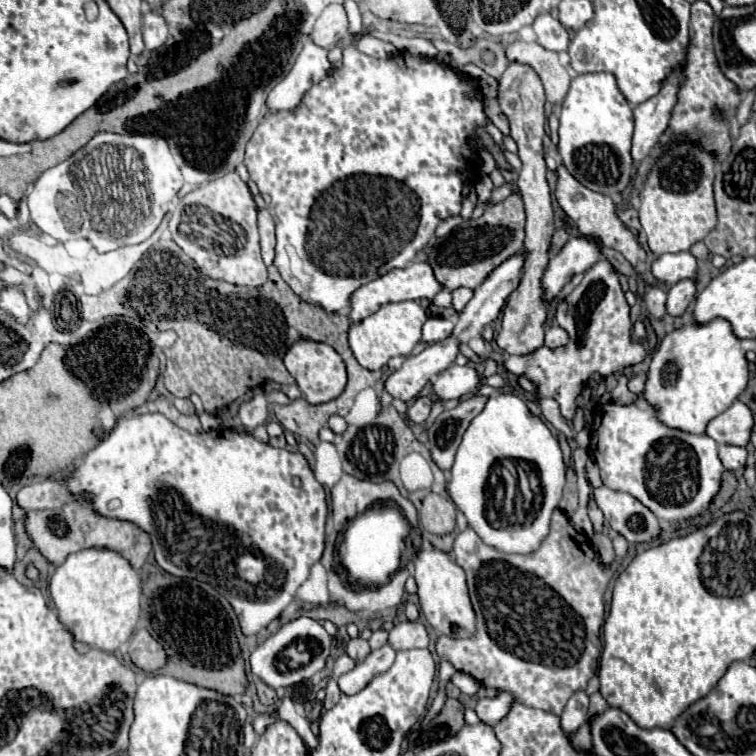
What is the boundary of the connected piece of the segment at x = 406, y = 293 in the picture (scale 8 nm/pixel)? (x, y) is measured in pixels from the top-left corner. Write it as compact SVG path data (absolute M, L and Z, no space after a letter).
M421 260L421 262L411 262L407 264L405 268L395 268L391 272L387 272L385 276L369 282L369 284L363 284L351 298L353 302L353 310L349 314L349 320L351 322L359 322L363 320L365 316L373 314L375 310L379 310L381 304L389 304L389 302L403 302L403 300L433 300L437 292L441 292L443 286L439 286L439 280L435 278L435 272L431 270L431 264Z

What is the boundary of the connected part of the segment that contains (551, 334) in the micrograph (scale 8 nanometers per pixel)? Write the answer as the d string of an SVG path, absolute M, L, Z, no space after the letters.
M553 322L551 326L545 328L545 346L557 348L557 346L561 346L565 342L567 342L567 332L559 324Z

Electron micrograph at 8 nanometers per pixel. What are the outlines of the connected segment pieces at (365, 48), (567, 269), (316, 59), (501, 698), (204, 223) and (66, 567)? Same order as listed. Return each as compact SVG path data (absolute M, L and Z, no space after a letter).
M363 36L359 38L359 42L355 44L363 54L369 54L369 56L375 56L375 58L385 58L385 56L391 56L397 52L397 48L389 42L383 42L383 40L377 40L377 38L371 38L371 36Z
M569 238L569 242L561 248L559 254L549 258L549 264L541 276L543 300L551 304L563 286L571 282L577 272L585 272L601 258L599 246L585 238Z
M311 38L305 40L303 50L293 66L293 70L279 82L269 94L269 110L285 110L295 108L303 94L323 80L331 70L331 62L327 60L327 48L315 46Z
M499 690L497 696L493 696L493 698L481 698L475 706L475 712L481 718L481 722L495 726L501 718L505 718L509 714L513 704L515 704L515 696L507 690Z
M229 172L181 198L169 218L169 230L175 244L195 260L205 276L237 286L261 286L267 282L267 266L261 258L257 215L249 186L237 172Z
M87 548L67 556L67 560L51 576L49 588L59 620L77 640L103 652L115 652L129 640L137 626L145 578L147 576L135 570L119 552Z

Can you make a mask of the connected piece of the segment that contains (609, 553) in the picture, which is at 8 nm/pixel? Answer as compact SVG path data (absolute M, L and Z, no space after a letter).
M597 534L595 536L595 542L597 542L597 554L599 558L605 562L605 564L611 564L615 560L615 550L613 550L613 544L607 536L601 536Z

